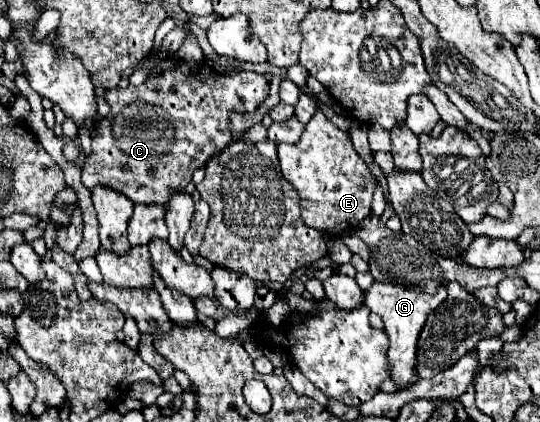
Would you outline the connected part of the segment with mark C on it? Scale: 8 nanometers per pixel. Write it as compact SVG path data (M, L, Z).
M179 63L163 77L151 77L143 85L129 85L125 89L115 87L105 91L105 101L111 111L105 119L91 129L91 153L83 161L83 185L93 189L95 185L107 185L121 189L133 203L163 203L169 201L169 193L185 189L191 183L193 171L203 167L215 149L225 147L231 141L229 111L253 113L269 93L269 81L263 75L241 71L239 75L221 75L207 65Z

